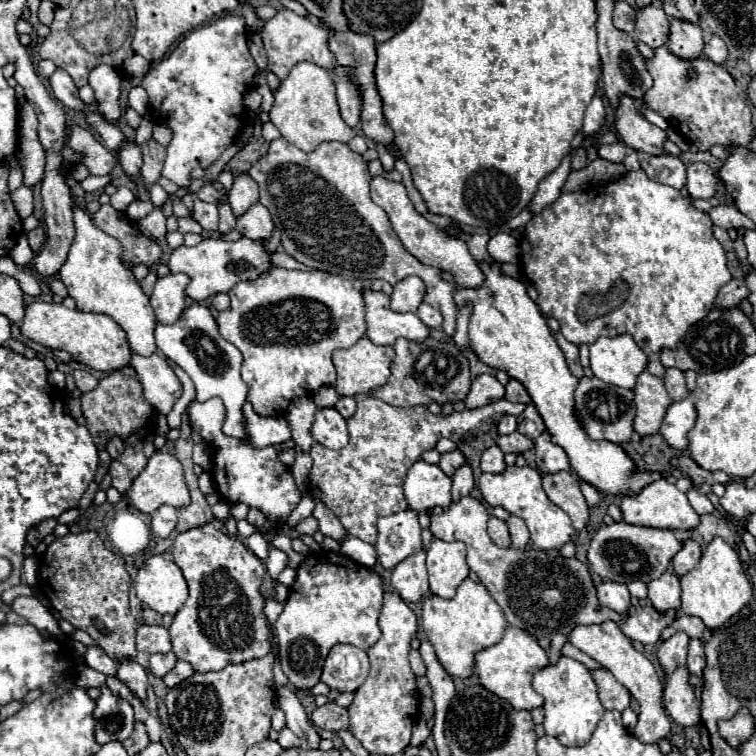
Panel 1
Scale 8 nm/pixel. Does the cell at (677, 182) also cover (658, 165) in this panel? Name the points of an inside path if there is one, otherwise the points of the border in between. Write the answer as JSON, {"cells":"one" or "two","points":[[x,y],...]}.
{"cells":"one","points":[[680,168],[677,163]]}

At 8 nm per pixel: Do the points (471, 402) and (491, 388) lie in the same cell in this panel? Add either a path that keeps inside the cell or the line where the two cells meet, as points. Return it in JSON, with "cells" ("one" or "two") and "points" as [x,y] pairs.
{"cells":"one","points":[[481,394]]}

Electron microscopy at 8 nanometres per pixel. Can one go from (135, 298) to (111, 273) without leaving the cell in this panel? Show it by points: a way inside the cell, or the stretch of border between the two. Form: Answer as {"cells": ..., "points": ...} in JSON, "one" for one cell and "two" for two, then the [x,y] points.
{"cells":"one","points":[[121,287]]}

